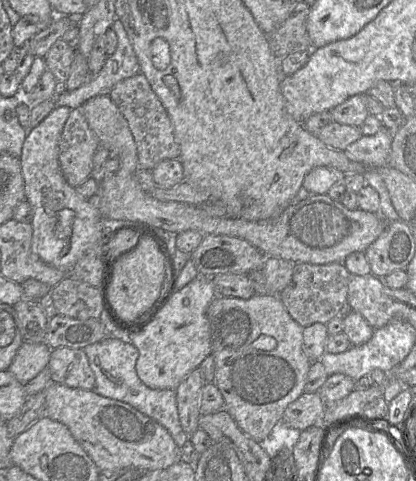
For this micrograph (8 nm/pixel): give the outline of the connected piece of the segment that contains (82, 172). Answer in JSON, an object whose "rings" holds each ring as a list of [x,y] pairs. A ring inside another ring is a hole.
{"rings":[[[80,108],[72,109],[59,141],[59,165],[67,183],[77,188],[93,171],[93,156],[99,146]]]}

